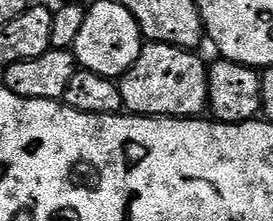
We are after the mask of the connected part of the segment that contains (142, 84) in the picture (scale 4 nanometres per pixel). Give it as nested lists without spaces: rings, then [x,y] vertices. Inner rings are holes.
[[[145,43],[130,70],[119,77],[123,111],[134,116],[200,118],[208,106],[208,70],[195,51],[169,44]]]

